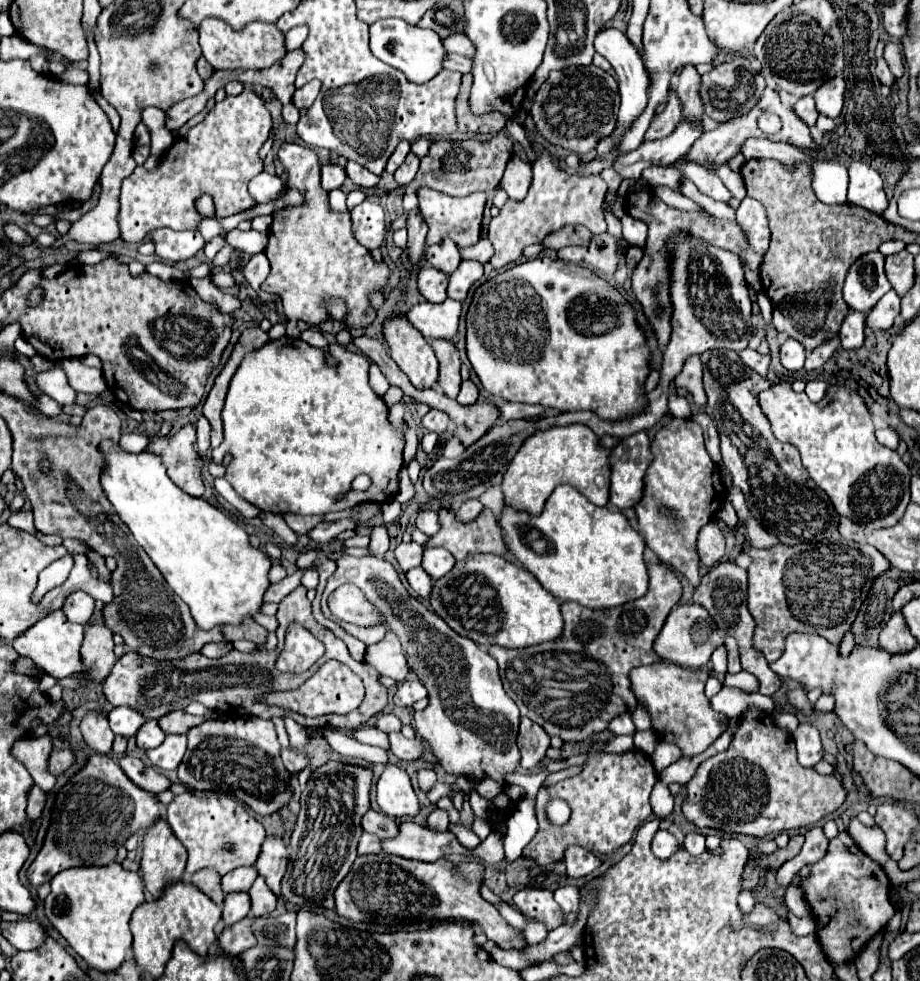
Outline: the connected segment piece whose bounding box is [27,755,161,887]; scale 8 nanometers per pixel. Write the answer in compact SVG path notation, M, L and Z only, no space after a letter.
M93 755L57 795L51 827L27 871L27 879L33 887L39 887L69 867L109 865L127 837L139 829L149 829L159 817L161 811L153 793L139 789L111 757Z

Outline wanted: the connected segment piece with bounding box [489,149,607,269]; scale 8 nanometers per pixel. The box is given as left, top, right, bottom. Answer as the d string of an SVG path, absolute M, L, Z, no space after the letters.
M547 149L537 153L537 161L533 167L533 181L529 193L521 201L509 199L497 217L489 223L489 241L495 247L495 255L491 257L491 265L495 269L505 269L521 259L523 247L531 243L541 243L543 237L551 231L557 231L565 225L585 225L593 235L605 233L607 223L601 211L601 203L607 191L607 183L599 175L591 177L571 177L561 171Z

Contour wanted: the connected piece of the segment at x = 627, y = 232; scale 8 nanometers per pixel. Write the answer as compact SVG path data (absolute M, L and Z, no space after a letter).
M623 215L621 223L623 223L623 237L629 241L629 245L639 245L639 247L643 247L643 245L645 245L645 239L647 239L645 221L633 219L631 215Z

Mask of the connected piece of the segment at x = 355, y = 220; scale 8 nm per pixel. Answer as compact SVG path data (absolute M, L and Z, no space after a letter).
M365 200L351 211L352 231L357 241L369 251L380 248L387 239L383 208Z

